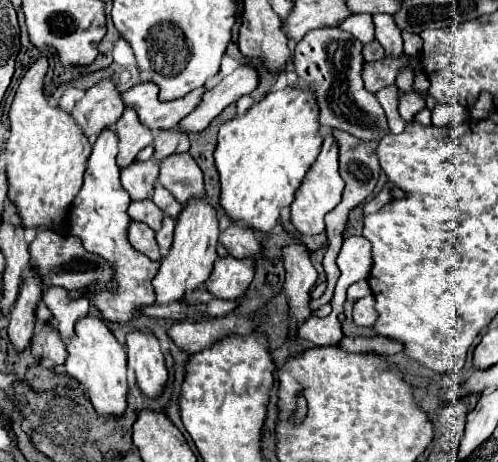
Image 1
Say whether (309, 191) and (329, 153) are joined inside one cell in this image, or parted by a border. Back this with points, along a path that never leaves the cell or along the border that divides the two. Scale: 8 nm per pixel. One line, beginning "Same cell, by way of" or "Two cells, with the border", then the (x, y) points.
Same cell, by way of (323, 174)

